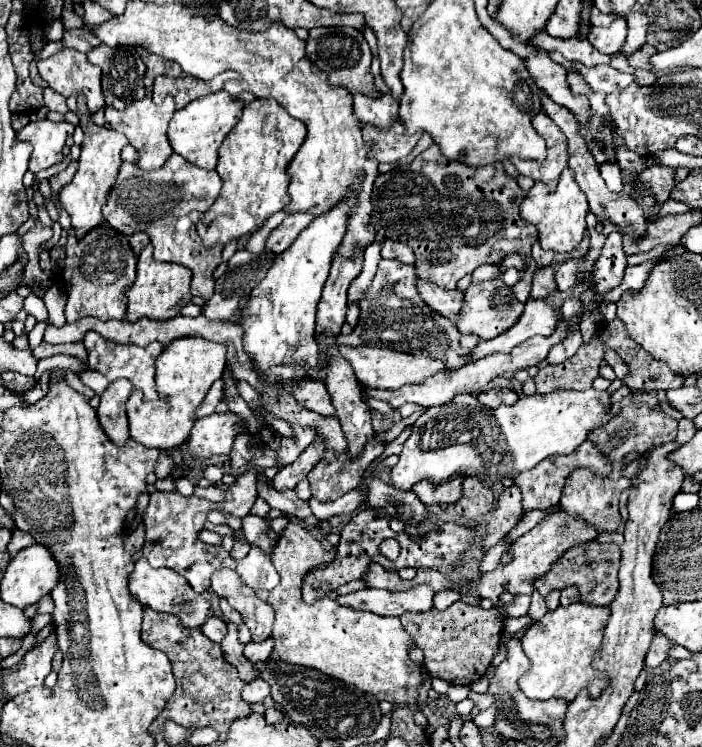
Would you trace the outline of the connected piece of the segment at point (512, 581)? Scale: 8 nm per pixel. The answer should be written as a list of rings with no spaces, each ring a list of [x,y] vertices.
[[[557,510],[551,516],[543,518],[533,530],[529,530],[527,534],[523,534],[521,538],[517,538],[511,548],[509,548],[509,556],[511,560],[507,564],[499,564],[493,572],[483,574],[477,580],[477,588],[475,594],[479,598],[493,598],[497,600],[503,592],[511,592],[511,594],[533,594],[533,584],[535,580],[539,580],[541,576],[545,576],[549,572],[549,568],[573,546],[595,540],[597,532],[593,532],[593,528],[585,528],[585,524],[581,524],[579,520],[573,520],[573,516],[565,516],[565,512]]]

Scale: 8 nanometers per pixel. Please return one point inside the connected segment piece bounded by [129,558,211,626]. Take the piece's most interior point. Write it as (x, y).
(162, 589)

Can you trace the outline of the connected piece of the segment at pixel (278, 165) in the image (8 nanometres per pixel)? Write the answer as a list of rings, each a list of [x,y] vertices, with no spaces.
[[[255,100],[243,108],[243,114],[225,138],[225,144],[221,144],[221,160],[217,164],[217,172],[223,180],[223,188],[217,196],[217,200],[211,204],[211,208],[201,216],[197,222],[197,232],[205,244],[205,248],[213,248],[215,244],[229,244],[231,240],[239,240],[245,234],[251,234],[259,230],[269,216],[283,210],[291,198],[287,192],[289,186],[289,162],[297,154],[299,146],[303,144],[307,134],[307,128],[301,120],[291,118],[285,108],[281,108],[275,100]]]

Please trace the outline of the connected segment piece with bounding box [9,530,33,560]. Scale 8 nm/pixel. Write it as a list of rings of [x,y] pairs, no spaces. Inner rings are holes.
[[[15,530],[15,536],[11,538],[9,542],[9,558],[13,560],[23,548],[27,548],[29,544],[33,544],[33,538],[27,534],[27,532],[21,532],[21,530]]]

